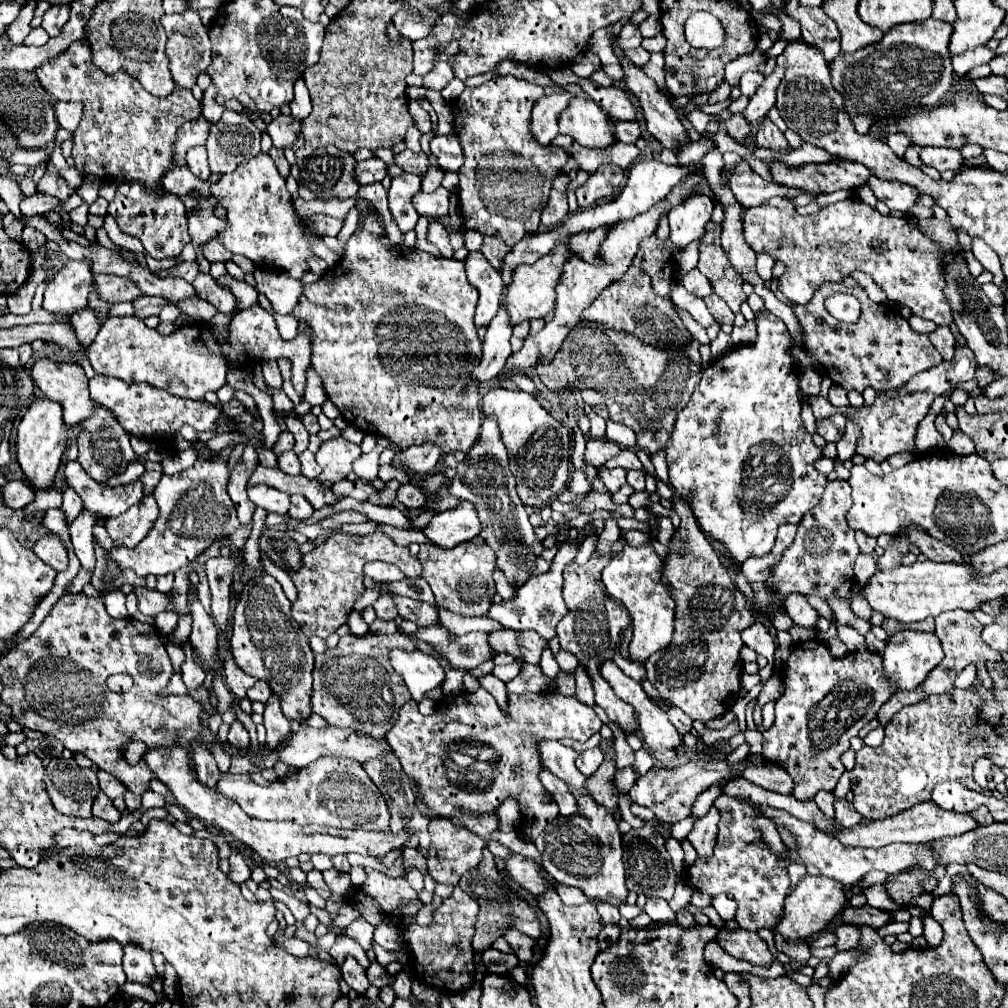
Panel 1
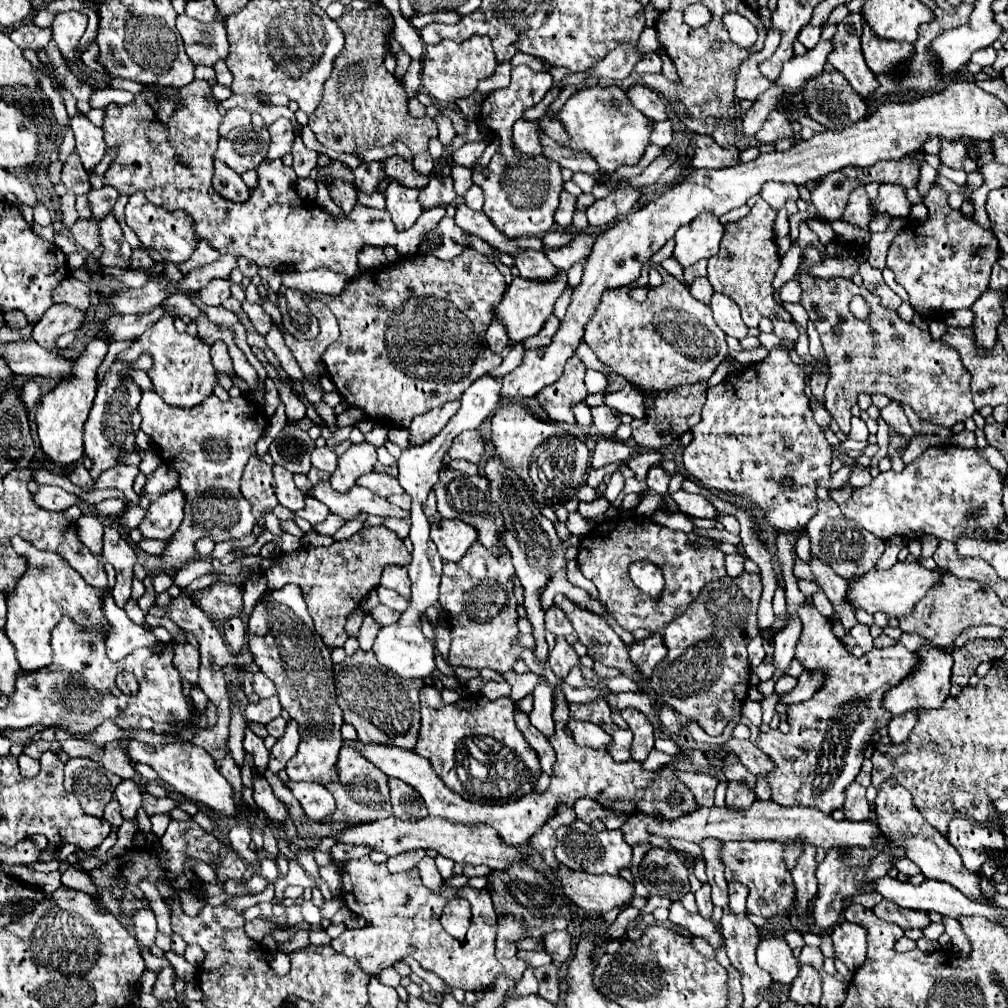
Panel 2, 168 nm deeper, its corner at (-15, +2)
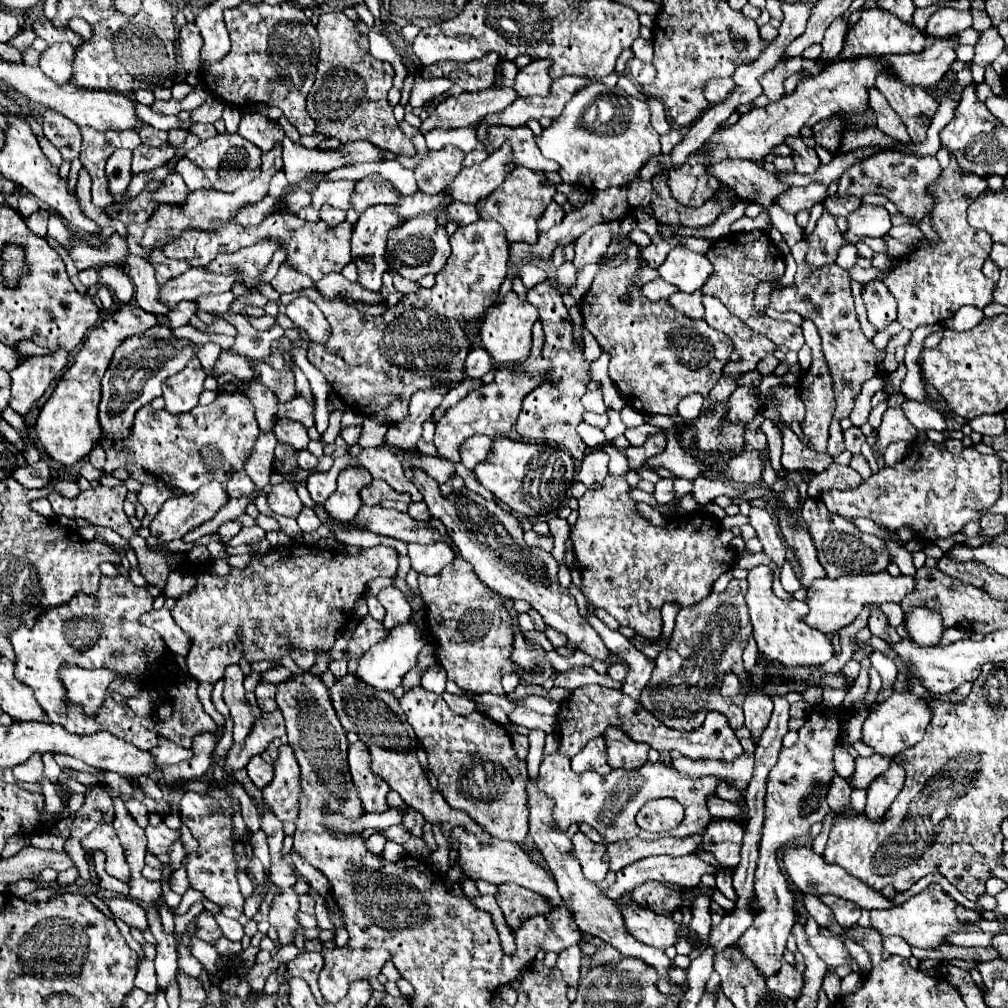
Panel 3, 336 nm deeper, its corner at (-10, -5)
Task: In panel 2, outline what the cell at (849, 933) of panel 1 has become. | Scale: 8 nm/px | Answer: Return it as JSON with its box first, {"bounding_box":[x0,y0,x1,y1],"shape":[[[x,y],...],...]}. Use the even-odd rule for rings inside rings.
{"bounding_box":[830,920,866,972],"shape":[[[840,920],[830,932],[834,944],[834,958],[842,960],[850,972],[856,972],[866,960],[866,930],[858,924]]]}

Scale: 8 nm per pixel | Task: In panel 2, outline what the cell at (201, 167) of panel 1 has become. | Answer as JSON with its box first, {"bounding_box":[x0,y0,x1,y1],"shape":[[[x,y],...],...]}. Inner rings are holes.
{"bounding_box":[212,162,250,202],"shape":[[[214,162],[212,186],[222,198],[230,202],[246,202],[250,198],[250,188],[240,180],[236,172],[232,172],[222,162]]]}

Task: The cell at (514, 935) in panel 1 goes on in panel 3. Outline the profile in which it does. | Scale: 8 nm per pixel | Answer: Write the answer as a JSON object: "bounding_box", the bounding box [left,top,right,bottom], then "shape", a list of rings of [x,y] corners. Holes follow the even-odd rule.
{"bounding_box":[557,945,581,987],"shape":[[[571,945],[559,953],[557,969],[563,973],[563,979],[567,981],[569,987],[579,985],[579,977],[581,977],[581,949],[579,949],[579,945]]]}

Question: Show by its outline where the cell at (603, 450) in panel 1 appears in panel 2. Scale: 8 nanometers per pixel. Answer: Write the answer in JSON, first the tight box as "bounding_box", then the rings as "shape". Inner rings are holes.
{"bounding_box":[592,438,630,468],"shape":[[[602,438],[596,442],[596,448],[592,452],[592,468],[602,468],[606,464],[626,460],[628,456],[630,456],[630,448],[624,442]]]}

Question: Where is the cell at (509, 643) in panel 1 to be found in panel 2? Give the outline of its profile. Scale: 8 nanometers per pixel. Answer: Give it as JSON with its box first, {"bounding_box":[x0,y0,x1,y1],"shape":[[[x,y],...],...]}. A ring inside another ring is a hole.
{"bounding_box":[548,638,580,678],"shape":[[[556,638],[556,646],[550,652],[548,662],[558,678],[566,678],[570,670],[580,664],[580,656],[574,652],[574,648],[564,638]]]}

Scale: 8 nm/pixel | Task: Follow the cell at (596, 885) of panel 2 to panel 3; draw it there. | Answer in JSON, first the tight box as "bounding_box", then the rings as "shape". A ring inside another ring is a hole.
{"bounding_box":[615,893,689,949],"shape":[[[631,893],[619,897],[615,903],[621,909],[627,931],[645,945],[665,949],[669,945],[675,945],[675,931],[689,935],[687,925],[677,925],[671,921],[671,917],[663,917],[663,915],[657,915],[649,909],[639,907],[633,901]]]}

